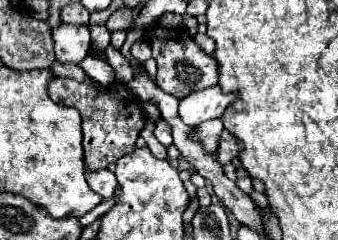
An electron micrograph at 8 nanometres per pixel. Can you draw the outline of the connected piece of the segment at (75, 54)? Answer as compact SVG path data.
M59 24L53 28L53 42L55 42L55 56L59 62L79 64L91 46L89 26L75 26L75 24Z

